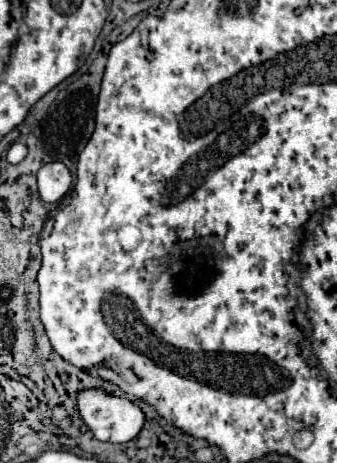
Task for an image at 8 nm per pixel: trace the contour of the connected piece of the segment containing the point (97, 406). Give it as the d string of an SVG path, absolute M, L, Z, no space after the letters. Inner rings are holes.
M104 390L80 392L78 408L94 438L102 442L128 442L136 438L144 426L144 414L138 406Z

